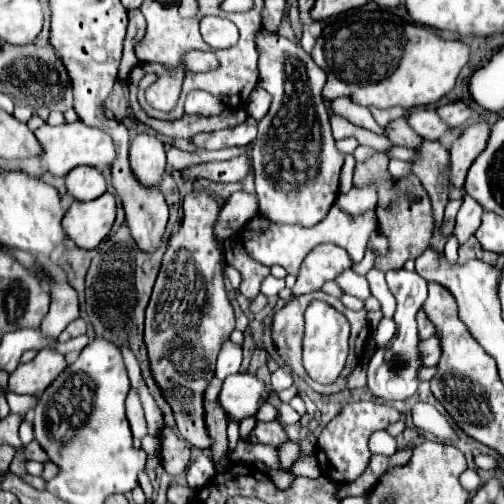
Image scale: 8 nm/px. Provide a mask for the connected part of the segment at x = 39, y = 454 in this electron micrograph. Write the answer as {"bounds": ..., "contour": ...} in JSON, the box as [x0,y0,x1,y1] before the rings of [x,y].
{"bounds":[24,440,48,463],"contour":[[[33,440],[30,442],[30,445],[26,445],[26,447],[24,447],[24,453],[26,453],[27,460],[37,461],[40,463],[48,462],[46,451],[40,447],[40,443],[36,440]]]}

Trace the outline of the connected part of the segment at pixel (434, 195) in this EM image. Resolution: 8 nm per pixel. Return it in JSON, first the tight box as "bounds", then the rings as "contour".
{"bounds":[412,141,448,253],"contour":[[[422,141],[416,149],[418,157],[412,161],[412,173],[422,181],[430,199],[432,199],[432,213],[434,213],[434,231],[430,237],[428,247],[442,253],[448,241],[448,235],[440,233],[444,207],[448,203],[448,149],[442,147],[438,141]]]}

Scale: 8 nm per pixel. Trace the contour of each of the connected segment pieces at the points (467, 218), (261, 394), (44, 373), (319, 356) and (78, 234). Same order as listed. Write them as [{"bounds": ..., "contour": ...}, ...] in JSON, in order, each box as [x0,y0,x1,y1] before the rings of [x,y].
[{"bounds":[452,197,484,245],"contour":[[[464,197],[462,207],[460,207],[460,211],[458,211],[458,217],[456,217],[454,231],[452,231],[452,235],[456,237],[456,241],[458,241],[460,245],[466,243],[470,235],[474,235],[474,231],[478,229],[478,223],[480,223],[482,213],[484,213],[482,207],[478,207],[478,203],[474,203],[474,199]]]},{"bounds":[218,373,270,423],"contour":[[[236,373],[222,383],[218,403],[230,421],[240,423],[246,417],[254,417],[258,407],[268,397],[270,397],[270,391],[266,391],[264,383],[256,375]]]},{"bounds":[8,349,66,395],"contour":[[[42,349],[30,363],[18,365],[10,375],[8,391],[22,395],[42,393],[58,373],[66,369],[66,359],[56,349]]]},{"bounds":[304,301,350,385],"contour":[[[324,301],[310,303],[304,313],[304,319],[306,319],[304,367],[310,375],[310,379],[314,379],[322,385],[332,385],[340,377],[340,373],[346,365],[346,357],[348,357],[348,335],[350,335],[348,319]]]},{"bounds":[62,193,116,249],"contour":[[[104,193],[92,201],[74,201],[62,219],[64,233],[80,249],[94,249],[110,233],[116,217],[116,201],[112,193]]]}]

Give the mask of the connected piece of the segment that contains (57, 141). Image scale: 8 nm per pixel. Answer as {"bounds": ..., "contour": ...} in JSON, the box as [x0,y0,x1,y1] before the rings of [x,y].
{"bounds":[34,121,116,177],"contour":[[[82,121],[58,125],[58,127],[44,123],[40,129],[34,131],[34,135],[36,135],[36,139],[40,141],[40,147],[42,147],[42,153],[40,153],[38,159],[56,177],[64,177],[68,171],[72,171],[74,167],[80,167],[80,165],[106,169],[106,167],[110,167],[110,163],[114,161],[114,155],[116,155],[110,135],[106,135],[106,133],[94,129],[94,127],[88,127]]]}

